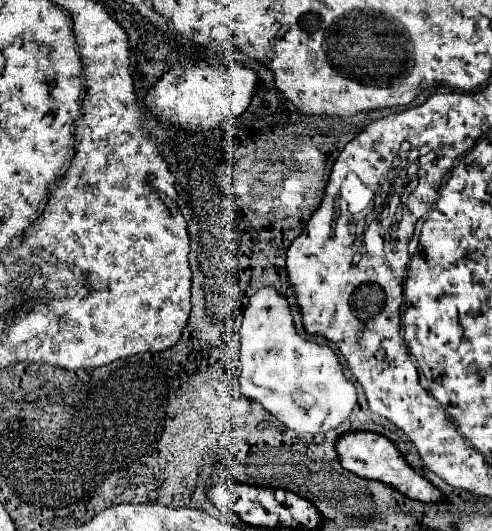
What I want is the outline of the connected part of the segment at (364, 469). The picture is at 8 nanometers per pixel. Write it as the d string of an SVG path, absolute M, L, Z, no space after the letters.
M347 432L347 434L337 438L335 452L337 452L337 458L339 458L341 466L345 470L361 476L361 478L391 484L393 488L397 488L399 492L403 492L405 496L409 496L413 500L425 500L425 502L443 500L443 494L429 480L425 480L421 474L413 472L413 468L403 460L403 456L395 448L395 444L381 434L375 434L375 432Z

